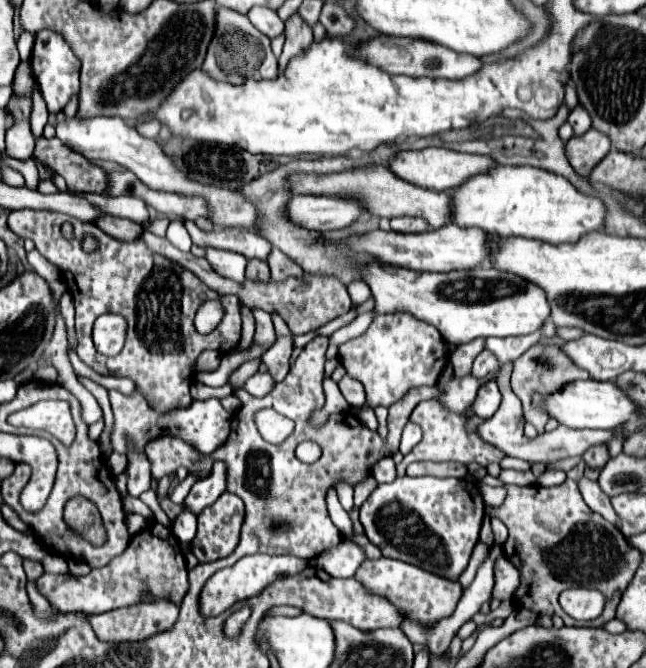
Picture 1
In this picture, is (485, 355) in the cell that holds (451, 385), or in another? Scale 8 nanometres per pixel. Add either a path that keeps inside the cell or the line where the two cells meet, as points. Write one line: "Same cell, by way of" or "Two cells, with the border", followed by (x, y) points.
Two cells, with the border (471, 375), (475, 376), (476, 378), (482, 379), (489, 375), (489, 373), (493, 373), (493, 371), (499, 371)

